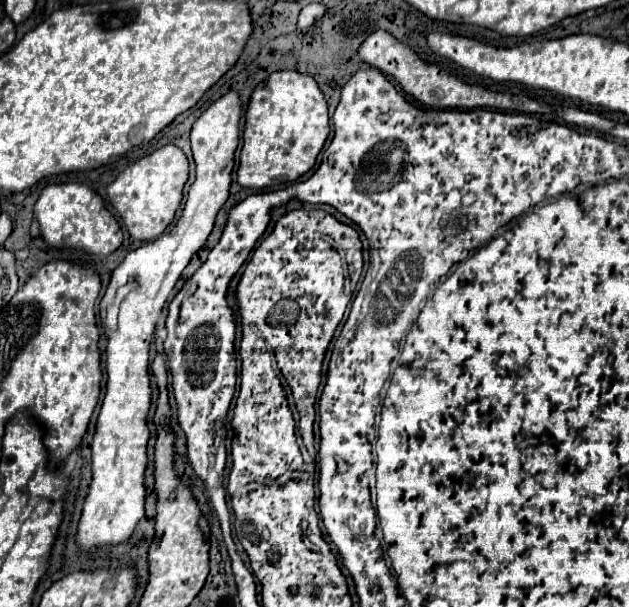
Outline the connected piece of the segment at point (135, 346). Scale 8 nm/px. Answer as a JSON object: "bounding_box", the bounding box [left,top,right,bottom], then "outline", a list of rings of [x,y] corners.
{"bounding_box":[78,92,242,550],"outline":[[[228,92],[224,94],[220,100],[212,102],[202,116],[194,122],[192,132],[190,132],[190,144],[192,144],[192,156],[194,156],[194,164],[196,164],[196,180],[190,186],[188,192],[188,200],[182,212],[182,218],[178,220],[178,224],[162,234],[160,238],[132,250],[124,262],[112,272],[112,280],[108,284],[108,290],[100,302],[100,314],[106,314],[106,306],[112,302],[116,290],[122,284],[128,282],[136,282],[138,288],[132,292],[132,306],[124,306],[122,304],[122,312],[118,318],[118,328],[114,332],[108,332],[108,358],[106,358],[106,372],[108,372],[108,382],[106,382],[106,396],[100,408],[100,416],[98,416],[98,424],[96,424],[96,434],[92,440],[92,484],[90,484],[90,492],[86,496],[84,502],[84,514],[82,520],[78,524],[78,544],[80,548],[92,550],[104,544],[120,544],[124,542],[134,526],[138,524],[138,520],[144,516],[144,498],[146,498],[146,488],[144,488],[144,472],[146,472],[146,464],[148,464],[148,438],[150,438],[150,430],[148,430],[148,412],[150,412],[150,400],[152,400],[152,388],[150,388],[150,376],[148,376],[148,350],[150,350],[150,342],[154,336],[154,328],[156,328],[156,320],[162,312],[162,306],[166,302],[166,298],[170,296],[176,280],[180,278],[182,270],[188,266],[190,258],[204,246],[206,238],[210,236],[212,228],[214,228],[214,220],[218,210],[224,206],[224,202],[228,200],[230,194],[230,184],[232,184],[232,168],[234,168],[234,152],[238,148],[238,140],[240,140],[240,122],[242,116],[242,100],[238,92]]]}

